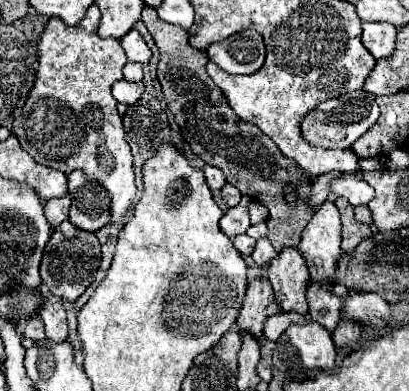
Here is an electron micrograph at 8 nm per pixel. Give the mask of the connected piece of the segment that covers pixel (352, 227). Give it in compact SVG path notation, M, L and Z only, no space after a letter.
M336 198L336 206L342 212L342 250L346 254L352 254L362 240L370 238L372 230L370 230L370 226L362 224L354 218L354 206L350 206L348 200Z

